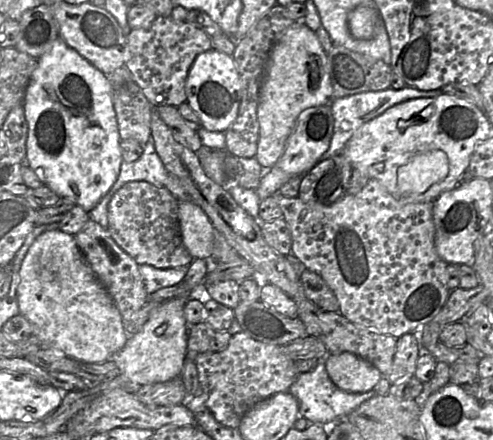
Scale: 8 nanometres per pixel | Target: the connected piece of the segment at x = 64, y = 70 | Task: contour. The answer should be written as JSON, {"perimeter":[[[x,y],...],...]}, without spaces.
{"perimeter":[[[57,38],[51,49],[38,59],[23,102],[28,125],[26,161],[59,197],[67,197],[90,212],[116,182],[124,161],[119,146],[120,135],[113,105],[113,85],[103,72]]]}

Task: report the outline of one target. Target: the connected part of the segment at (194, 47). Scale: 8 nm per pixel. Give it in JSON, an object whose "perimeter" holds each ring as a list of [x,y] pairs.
{"perimeter":[[[157,16],[146,29],[131,29],[127,35],[127,60],[125,67],[154,106],[178,107],[186,102],[185,80],[198,54],[212,49],[211,37],[186,21],[175,21],[170,16]]]}

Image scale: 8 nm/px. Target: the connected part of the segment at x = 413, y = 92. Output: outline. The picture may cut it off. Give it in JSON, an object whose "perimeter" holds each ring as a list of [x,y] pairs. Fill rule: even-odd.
{"perimeter":[[[406,86],[402,89],[393,89],[390,87],[381,91],[362,92],[333,99],[330,102],[331,111],[334,118],[333,135],[328,150],[321,156],[320,160],[330,158],[337,153],[342,153],[347,141],[352,137],[358,128],[369,120],[372,120],[382,114],[388,108],[407,100],[420,97],[436,97],[441,93],[442,91],[440,89],[423,91]]]}

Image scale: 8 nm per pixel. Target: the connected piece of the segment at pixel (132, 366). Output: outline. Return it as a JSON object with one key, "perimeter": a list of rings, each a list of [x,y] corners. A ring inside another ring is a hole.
{"perimeter":[[[176,297],[156,306],[140,331],[127,340],[126,345],[110,360],[115,361],[121,376],[145,386],[152,383],[166,382],[180,377],[187,358],[187,328],[184,317],[184,305],[188,298]]]}

